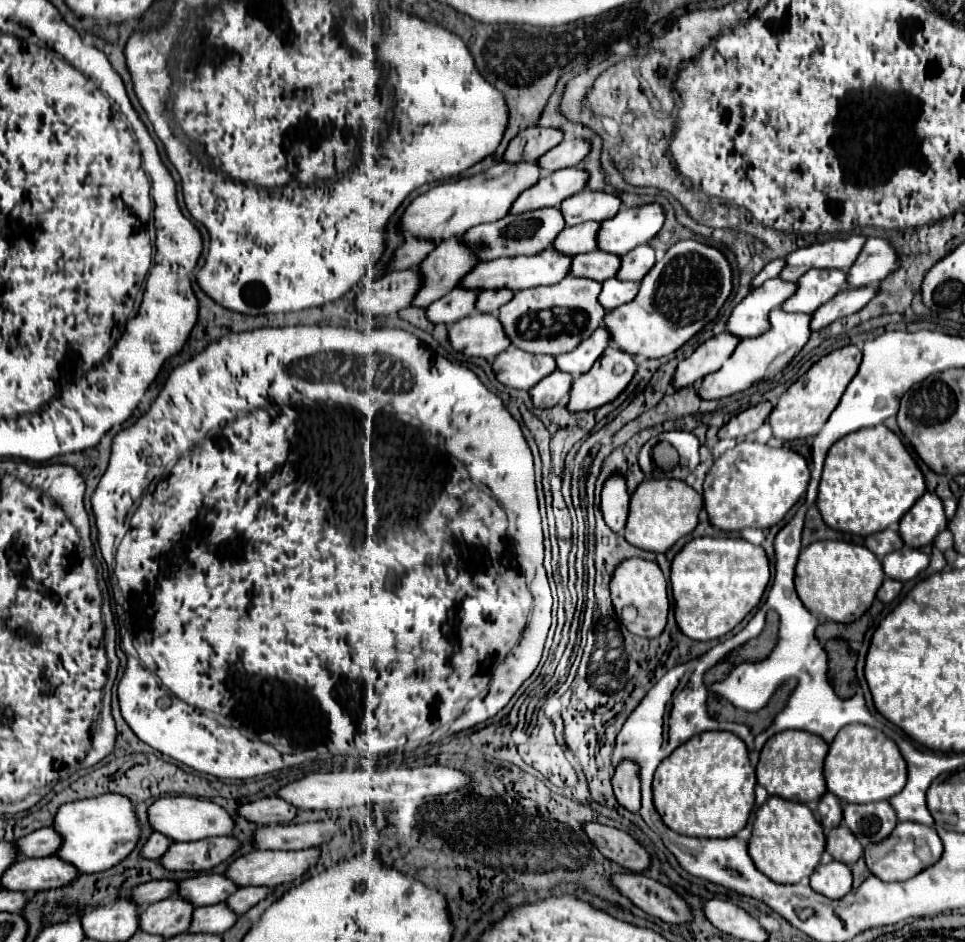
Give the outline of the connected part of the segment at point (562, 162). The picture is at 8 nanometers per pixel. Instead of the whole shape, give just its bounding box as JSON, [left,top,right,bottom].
[537,138,589,170]

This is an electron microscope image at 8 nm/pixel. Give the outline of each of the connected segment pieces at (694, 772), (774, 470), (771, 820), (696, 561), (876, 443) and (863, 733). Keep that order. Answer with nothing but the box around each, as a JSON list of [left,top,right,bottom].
[[653,732,755,838],[703,442,809,532],[747,796,825,884],[671,538,769,642],[817,424,925,536],[823,724,907,804]]

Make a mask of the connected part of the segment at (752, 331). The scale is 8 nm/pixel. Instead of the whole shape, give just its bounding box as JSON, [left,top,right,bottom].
[725,278,797,338]

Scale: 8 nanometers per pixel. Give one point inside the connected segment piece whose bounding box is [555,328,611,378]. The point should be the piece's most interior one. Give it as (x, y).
(579, 361)

